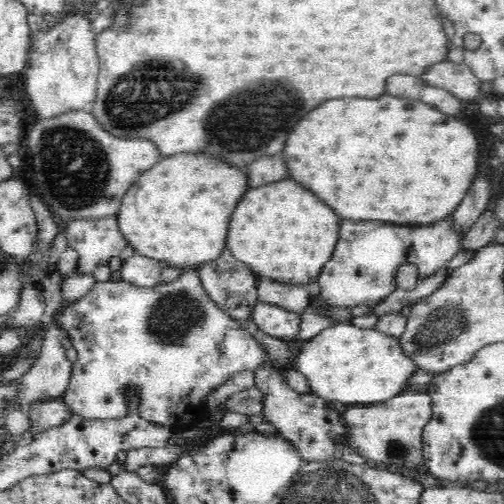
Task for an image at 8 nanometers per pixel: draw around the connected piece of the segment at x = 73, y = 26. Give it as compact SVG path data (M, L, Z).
M82 13L62 17L62 21L48 32L32 32L26 70L26 92L36 114L42 119L56 118L70 110L89 110L97 96L98 57L92 22Z

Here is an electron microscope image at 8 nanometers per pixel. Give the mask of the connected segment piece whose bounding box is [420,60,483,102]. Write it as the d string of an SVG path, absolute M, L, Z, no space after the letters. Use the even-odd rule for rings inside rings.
M446 60L434 64L434 66L429 66L420 77L430 86L450 91L462 102L472 101L483 94L480 90L481 80L464 62L456 64Z

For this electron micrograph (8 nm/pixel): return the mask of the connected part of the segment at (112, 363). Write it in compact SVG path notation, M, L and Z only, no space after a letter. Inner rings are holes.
M187 267L182 269L178 278L172 282L162 282L151 287L139 287L122 280L104 280L104 282L95 282L86 294L80 298L68 301L63 299L60 306L54 310L52 320L56 322L56 326L63 332L63 337L70 336L70 344L76 350L76 361L71 364L69 376L69 385L63 394L63 403L69 408L71 414L80 415L88 419L100 420L118 420L129 415L130 411L130 394L135 394L137 398L137 416L142 420L146 420L156 426L163 426L167 429L178 431L187 429L192 426L198 426L200 422L204 422L209 416L210 410L206 406L206 398L218 390L222 384L228 382L230 377L238 371L255 371L258 365L264 361L271 362L271 358L262 351L260 344L254 340L248 330L240 327L238 321L230 318L217 304L210 298L206 289L202 286L202 280L199 276L198 268Z

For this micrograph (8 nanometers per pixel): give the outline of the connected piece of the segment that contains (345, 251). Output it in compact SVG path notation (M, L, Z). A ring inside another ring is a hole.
M450 218L426 226L386 226L378 222L344 220L340 242L317 277L323 304L330 307L372 306L396 289L396 276L402 265L416 266L419 279L434 275L460 250L464 234L452 233Z

